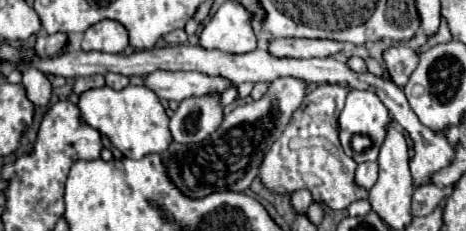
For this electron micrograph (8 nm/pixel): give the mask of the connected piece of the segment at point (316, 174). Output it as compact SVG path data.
M317 85L305 95L303 105L293 113L287 129L269 147L259 167L261 183L275 195L287 195L309 189L313 203L341 211L351 203L367 199L367 189L355 185L357 163L343 153L339 145L339 113L349 89L341 85Z

